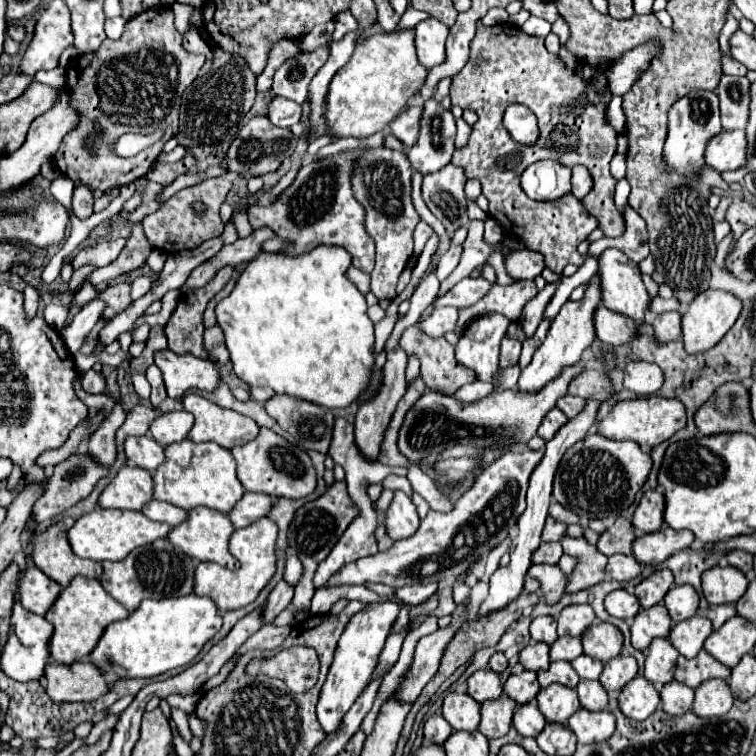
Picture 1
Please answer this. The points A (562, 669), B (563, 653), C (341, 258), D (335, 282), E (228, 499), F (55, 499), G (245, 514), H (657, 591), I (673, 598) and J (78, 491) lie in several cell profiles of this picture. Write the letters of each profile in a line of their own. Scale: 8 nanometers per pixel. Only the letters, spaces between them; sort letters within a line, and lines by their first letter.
A
B
C D
E
F J
G
H
I

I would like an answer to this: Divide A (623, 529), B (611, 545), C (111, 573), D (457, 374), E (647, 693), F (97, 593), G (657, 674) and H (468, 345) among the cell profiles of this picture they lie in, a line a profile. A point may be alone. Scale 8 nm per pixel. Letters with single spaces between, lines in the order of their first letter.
A B
C
D
E
F
G
H

